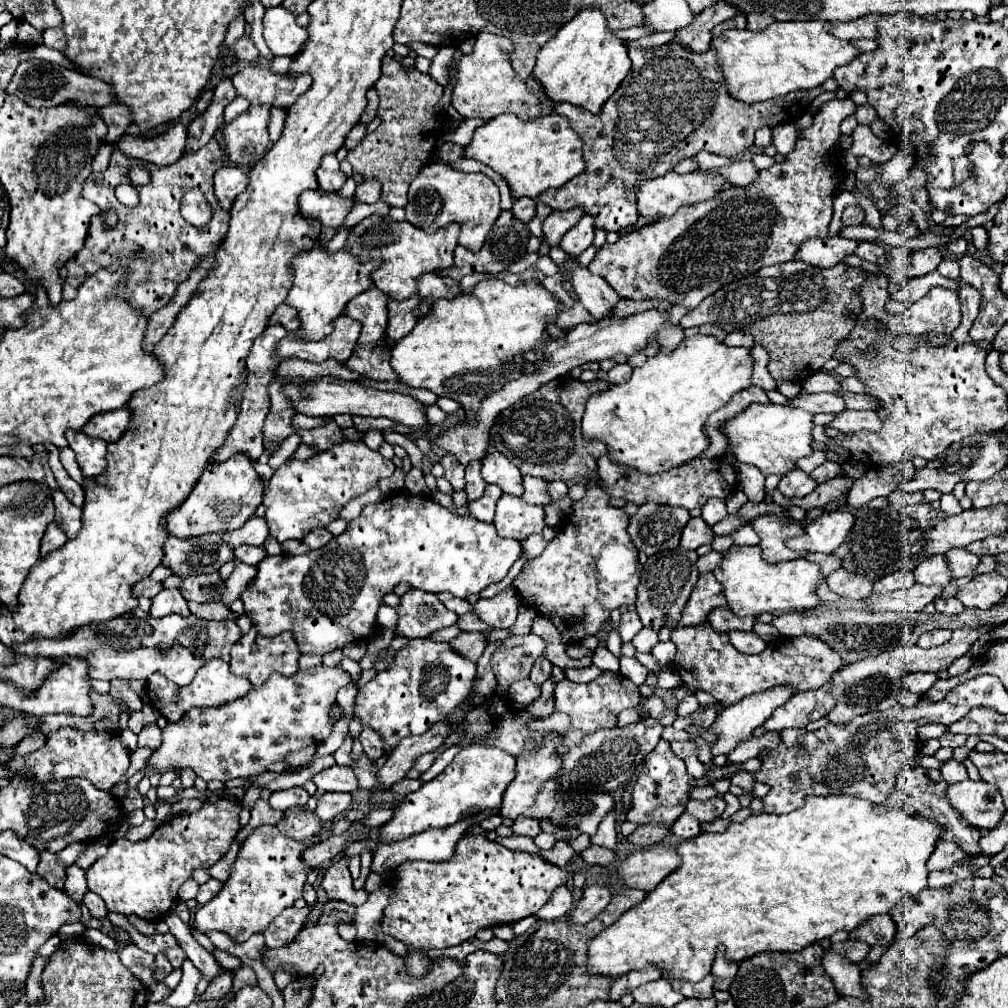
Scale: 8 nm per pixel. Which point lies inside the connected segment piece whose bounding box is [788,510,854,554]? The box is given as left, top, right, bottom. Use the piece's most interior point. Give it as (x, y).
(825, 534)

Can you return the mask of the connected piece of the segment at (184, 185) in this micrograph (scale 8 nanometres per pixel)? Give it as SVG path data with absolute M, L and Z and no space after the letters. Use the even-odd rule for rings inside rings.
M212 136L210 142L202 146L200 150L184 154L178 162L170 166L160 166L160 168L150 162L128 158L126 154L120 152L116 142L112 146L114 146L114 152L110 158L110 166L100 174L100 178L94 178L94 174L90 174L90 178L84 182L84 198L92 200L102 212L94 216L94 222L90 222L84 248L66 262L68 278L64 282L64 300L74 298L76 286L80 286L88 276L98 272L100 268L114 268L114 262L126 262L126 258L130 258L138 248L144 250L142 258L146 258L150 266L158 266L158 270L162 270L162 278L154 278L154 282L158 282L162 290L166 290L166 286L174 290L174 286L184 282L186 274L190 274L196 262L200 262L206 254L210 254L210 250L222 244L222 238L228 232L230 212L224 212L220 208L214 196L214 188L212 188L212 176L218 168L224 166L224 160L226 160L226 154L216 136ZM134 164L146 166L152 174L152 182L146 186L136 186L140 204L134 208L128 208L114 198L114 188L118 184L130 184L126 172ZM190 188L200 188L212 206L214 216L204 228L194 228L180 216L180 200ZM110 208L116 210L118 224L114 228L102 228L102 214Z

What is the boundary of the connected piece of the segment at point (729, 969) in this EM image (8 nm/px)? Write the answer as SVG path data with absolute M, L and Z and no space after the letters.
M718 950L718 956L716 956L714 966L712 966L712 974L716 978L714 990L728 990L734 976L736 976L736 970L738 970L738 964L734 960L728 960L724 956L724 950Z

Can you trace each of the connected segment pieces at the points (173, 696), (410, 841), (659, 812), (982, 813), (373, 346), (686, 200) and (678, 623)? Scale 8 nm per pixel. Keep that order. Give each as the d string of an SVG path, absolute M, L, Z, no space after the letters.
M212 658L210 662L206 662L194 676L194 680L188 686L178 688L174 682L170 682L168 678L164 678L162 674L152 674L146 680L146 692L150 696L150 704L162 714L166 716L170 722L176 722L178 718L182 718L182 714L186 714L186 710L194 708L194 706L218 706L222 702L230 702L232 698L240 698L242 694L246 694L250 690L250 682L246 682L244 676L238 676L234 672L230 672L228 662L224 662L222 658Z
M466 814L466 818L458 824L446 828L429 828L416 833L407 839L390 844L378 844L372 860L372 872L384 874L386 870L394 870L398 864L406 860L426 860L426 862L444 862L454 856L456 842L470 828L470 818L474 814Z
M660 740L658 746L652 750L652 754L644 760L644 766L632 792L632 810L626 814L626 820L636 824L648 822L664 822L668 826L674 824L676 818L686 808L690 782L692 778L686 774L684 762L670 750L670 744L666 740Z
M984 780L948 784L944 794L950 804L976 828L994 828L1006 812L998 788Z
M376 286L358 294L356 298L352 298L348 304L346 304L346 316L358 320L362 324L362 332L360 332L360 338L358 338L358 344L356 344L356 350L354 354L350 356L350 360L346 362L346 366L352 370L352 372L358 372L360 376L364 378L370 378L370 380L378 380L378 382L398 382L398 374L394 372L394 368L390 366L390 352L392 352L392 344L388 346L384 342L386 338L386 326L388 326L388 308L386 308L386 294L382 290L378 290Z
M668 172L666 176L644 180L640 184L638 194L636 194L638 214L644 218L652 218L652 220L656 220L660 216L670 216L684 204L694 204L694 202L704 202L706 198L714 198L714 194L718 194L722 190L722 186L724 186L724 182L710 182L710 178L702 178L702 174L698 174L698 172L690 172L690 174Z
M704 572L698 578L698 584L694 586L690 600L682 608L682 614L678 620L666 622L668 628L688 628L688 626L698 626L708 620L708 614L716 608L724 608L726 598L722 592L722 584L714 578L712 572Z

